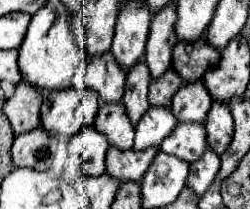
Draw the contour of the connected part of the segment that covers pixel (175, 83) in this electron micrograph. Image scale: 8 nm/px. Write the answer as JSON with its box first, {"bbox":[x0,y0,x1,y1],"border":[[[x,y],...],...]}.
{"bbox":[149,66,183,106],"border":[[[169,66],[169,70],[155,78],[149,86],[149,102],[153,106],[165,106],[171,102],[175,90],[179,90],[179,86],[183,86],[183,78],[179,78],[179,74],[173,70],[173,66]]]}

